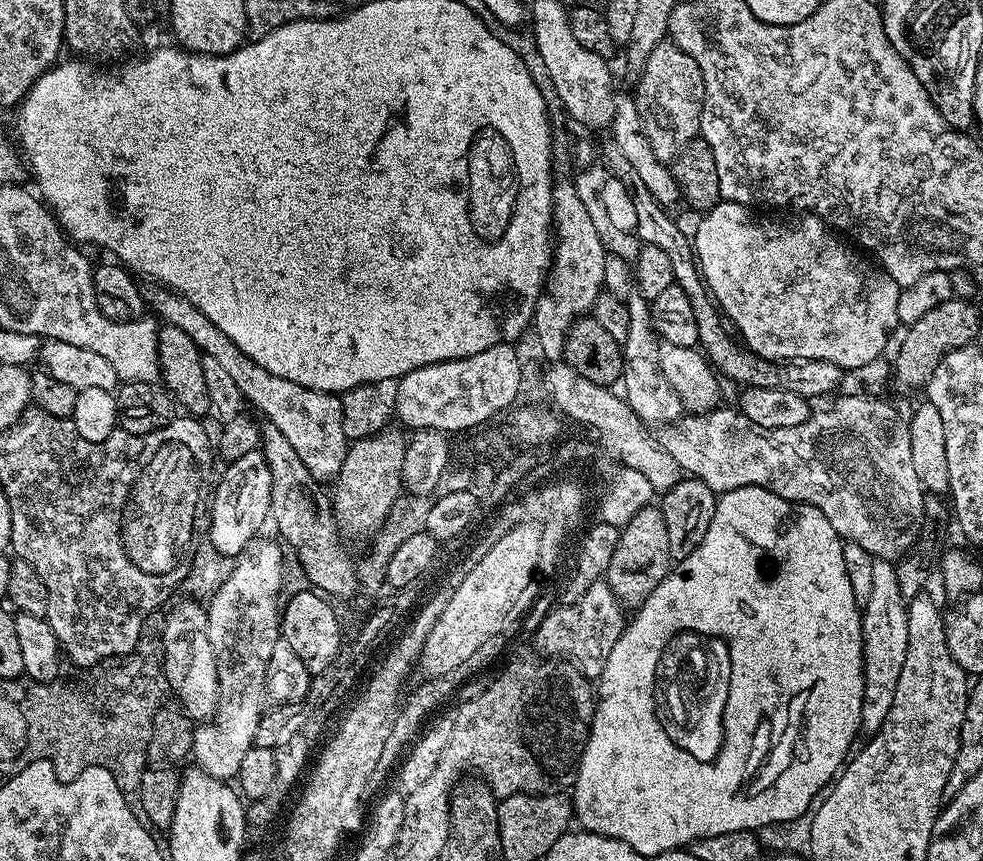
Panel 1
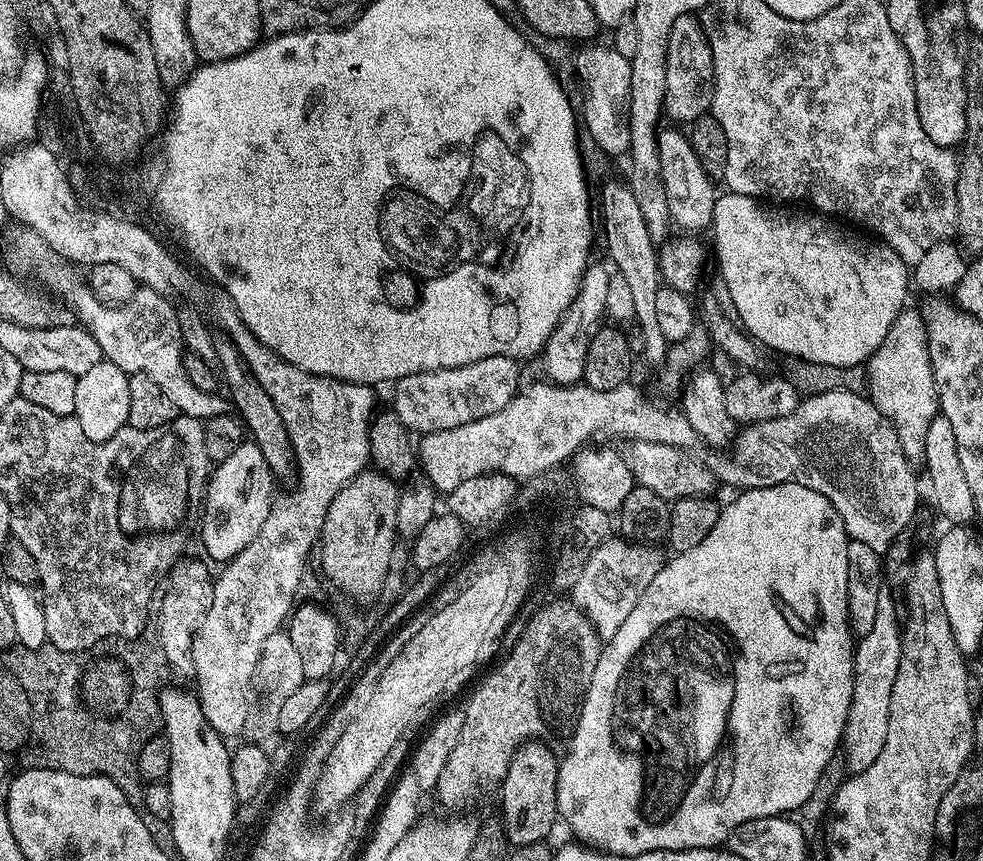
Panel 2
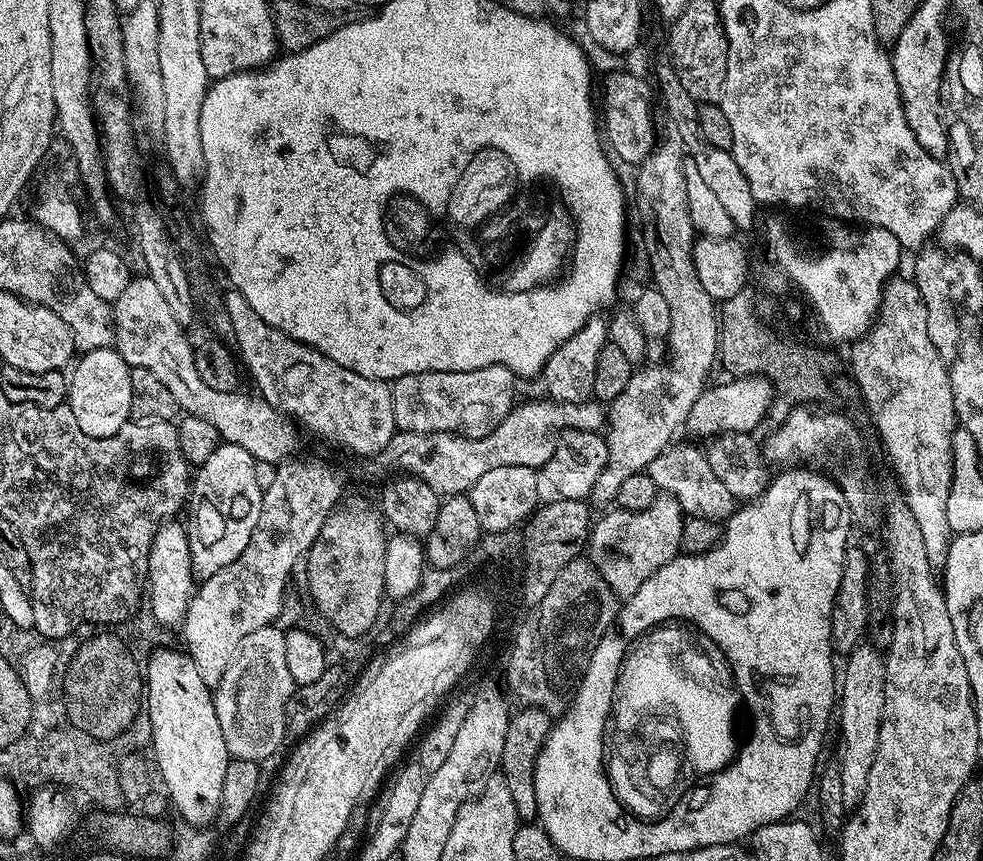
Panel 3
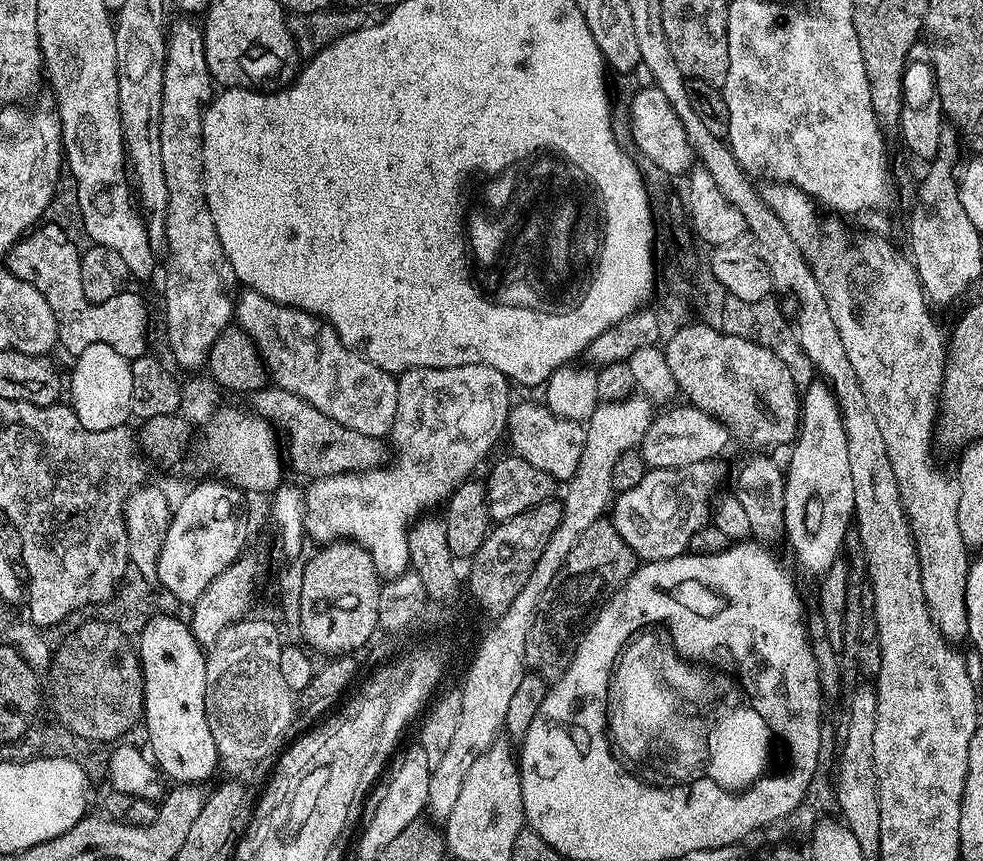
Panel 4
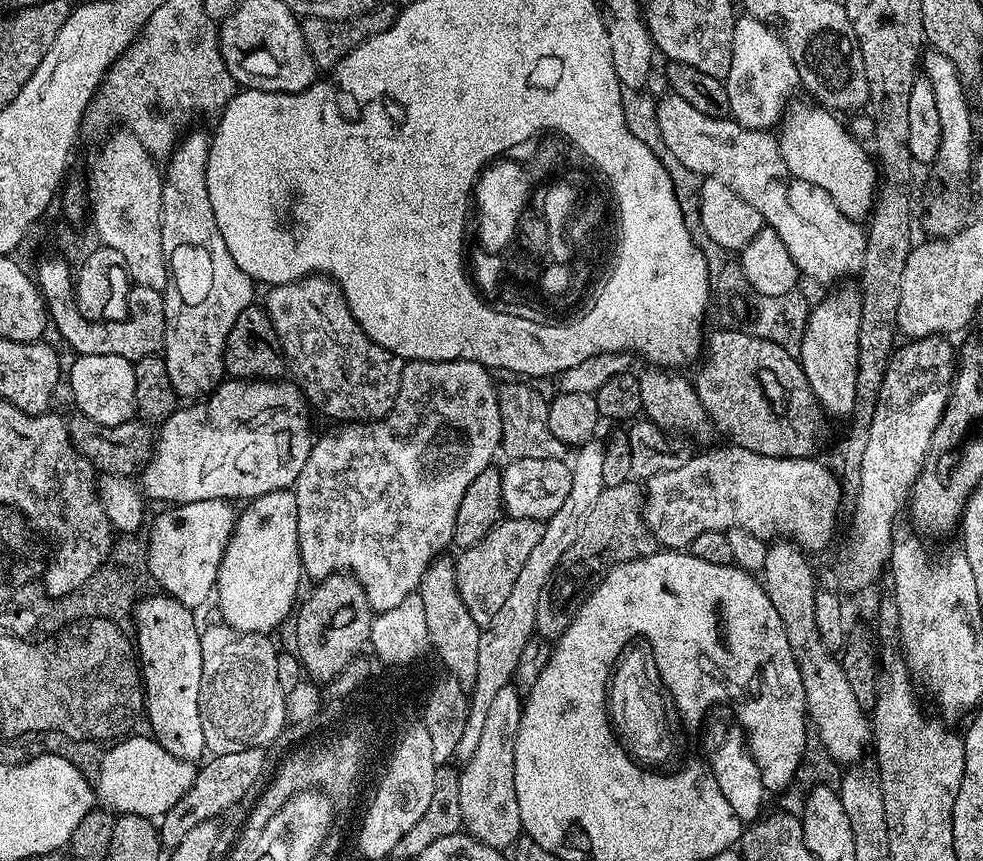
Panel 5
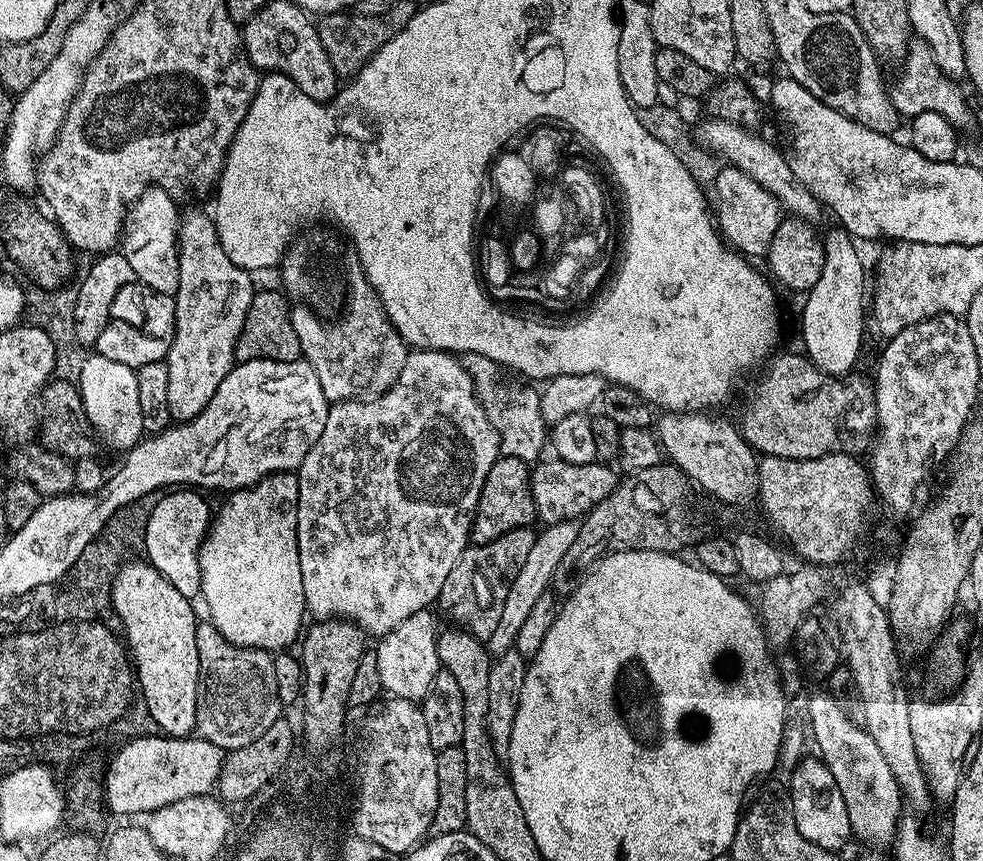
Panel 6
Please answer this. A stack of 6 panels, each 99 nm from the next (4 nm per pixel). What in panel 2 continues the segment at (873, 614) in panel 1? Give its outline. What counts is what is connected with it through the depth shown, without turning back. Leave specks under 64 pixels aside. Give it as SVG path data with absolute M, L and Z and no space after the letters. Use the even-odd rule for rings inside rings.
M891 591L878 594L878 615L869 632L859 637L852 653L854 662L854 694L848 702L848 717L842 741L842 760L848 763L848 772L855 774L871 766L882 746L886 746L886 730L890 730L890 694L894 678L898 678L898 662L902 662L902 620L896 617L896 604Z

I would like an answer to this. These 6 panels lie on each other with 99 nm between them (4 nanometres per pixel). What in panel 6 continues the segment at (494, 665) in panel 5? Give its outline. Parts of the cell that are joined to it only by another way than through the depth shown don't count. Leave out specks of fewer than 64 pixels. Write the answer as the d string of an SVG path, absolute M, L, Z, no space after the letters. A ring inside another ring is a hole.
M563 520L557 524L547 525L543 530L536 532L534 547L530 550L522 570L518 570L518 578L510 586L510 594L506 594L506 606L502 606L502 618L498 618L498 627L494 629L494 634L486 641L488 652L492 654L503 654L515 645L516 635L522 627L522 622L526 622L527 615L534 607L534 602L544 592L549 591L554 570L558 570L558 562L562 562L562 554L574 546L574 538L578 538L579 523L575 520Z

